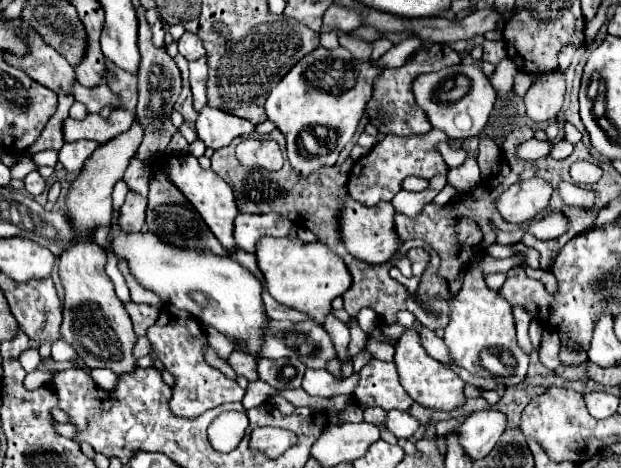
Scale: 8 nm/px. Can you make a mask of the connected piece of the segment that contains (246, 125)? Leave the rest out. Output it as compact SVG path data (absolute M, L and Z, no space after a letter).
M204 106L196 118L198 138L204 140L204 144L214 150L224 148L234 138L244 136L244 134L252 134L252 132L254 132L252 122L248 122L244 118L236 118L234 114L228 114L224 110L216 110L212 106Z

